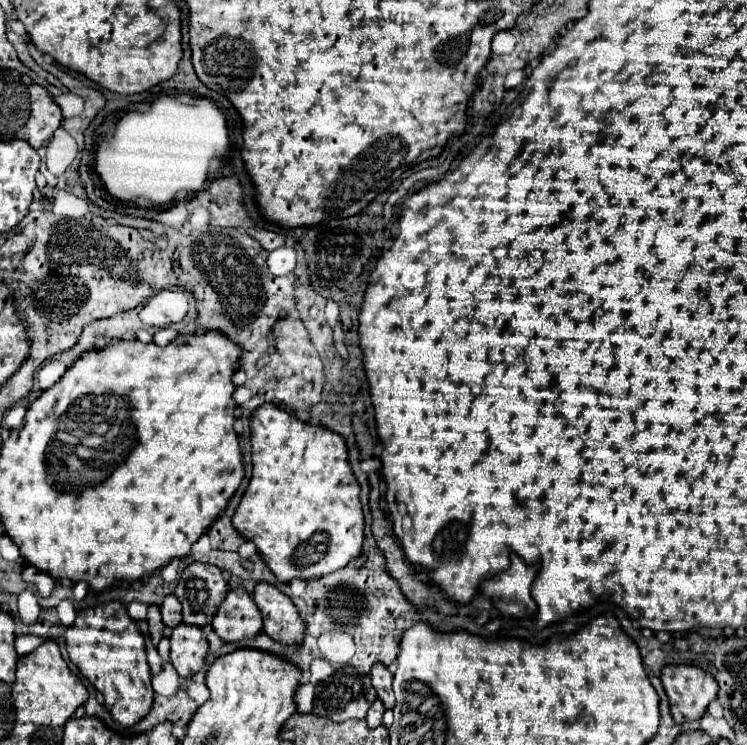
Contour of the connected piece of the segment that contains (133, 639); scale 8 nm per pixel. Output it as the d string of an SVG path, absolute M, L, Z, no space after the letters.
M112 601L98 609L78 611L76 623L66 629L66 649L70 661L104 695L104 707L116 723L132 727L148 715L154 701L154 689L150 683L144 637L120 601Z

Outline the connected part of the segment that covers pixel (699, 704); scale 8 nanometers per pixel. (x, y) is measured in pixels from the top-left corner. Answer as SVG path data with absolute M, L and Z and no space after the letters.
M666 665L660 679L676 723L700 719L718 693L716 679L694 665Z

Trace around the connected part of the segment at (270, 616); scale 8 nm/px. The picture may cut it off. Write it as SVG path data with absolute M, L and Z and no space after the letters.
M258 583L254 601L264 619L264 633L282 645L302 645L304 623L298 617L294 603L270 583Z

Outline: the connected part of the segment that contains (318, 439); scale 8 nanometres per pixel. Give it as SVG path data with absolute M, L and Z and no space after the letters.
M264 403L264 405L260 405L252 413L252 419L250 419L250 445L252 445L252 465L254 465L252 479L250 479L250 485L248 485L248 489L246 489L246 493L244 493L236 513L232 517L232 525L236 527L236 531L244 539L252 541L258 547L264 563L270 567L270 571L276 575L276 579L280 583L290 583L292 579L306 579L306 581L310 581L310 579L328 575L332 571L338 571L338 569L346 567L348 561L356 559L360 555L362 541L364 541L364 533L362 533L364 531L364 513L362 513L362 505L360 505L360 497L358 497L360 495L360 485L358 485L358 481L356 481L356 477L354 477L354 473L350 469L344 439L340 435L330 435L330 431L326 431L324 427L310 425L310 423L304 423L304 421L296 419L292 413L282 411L276 405L272 405L272 403Z

